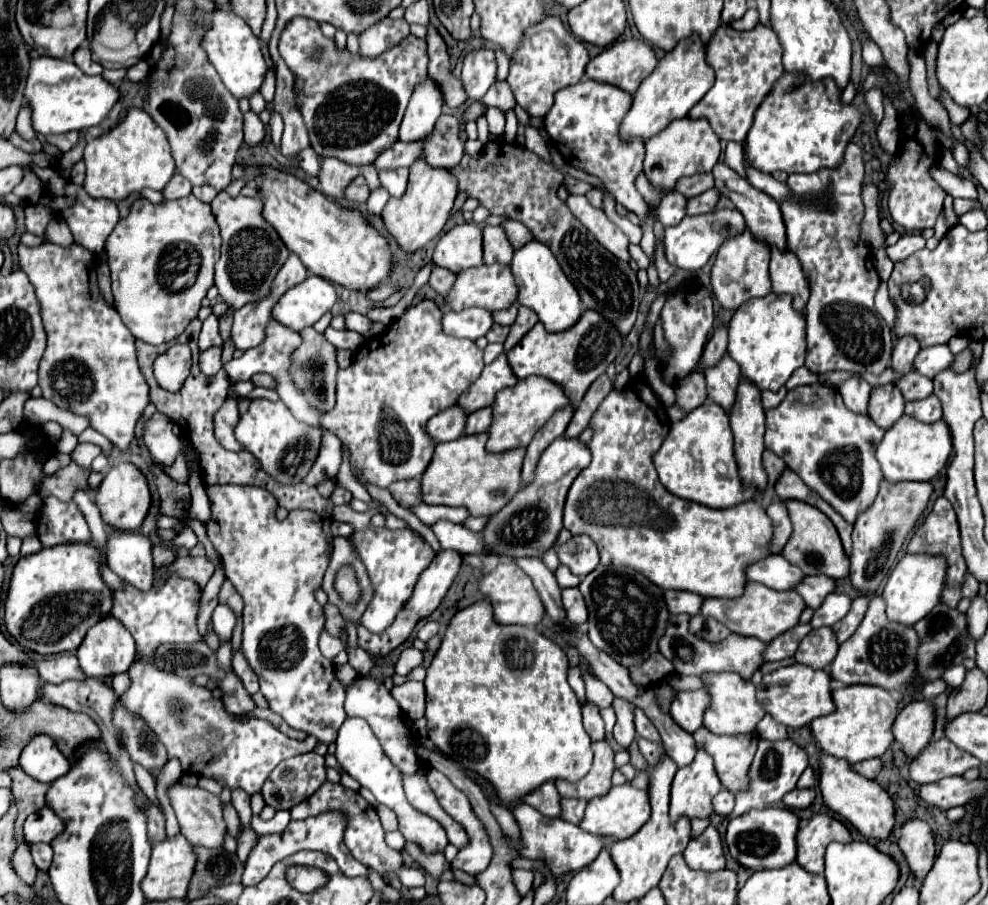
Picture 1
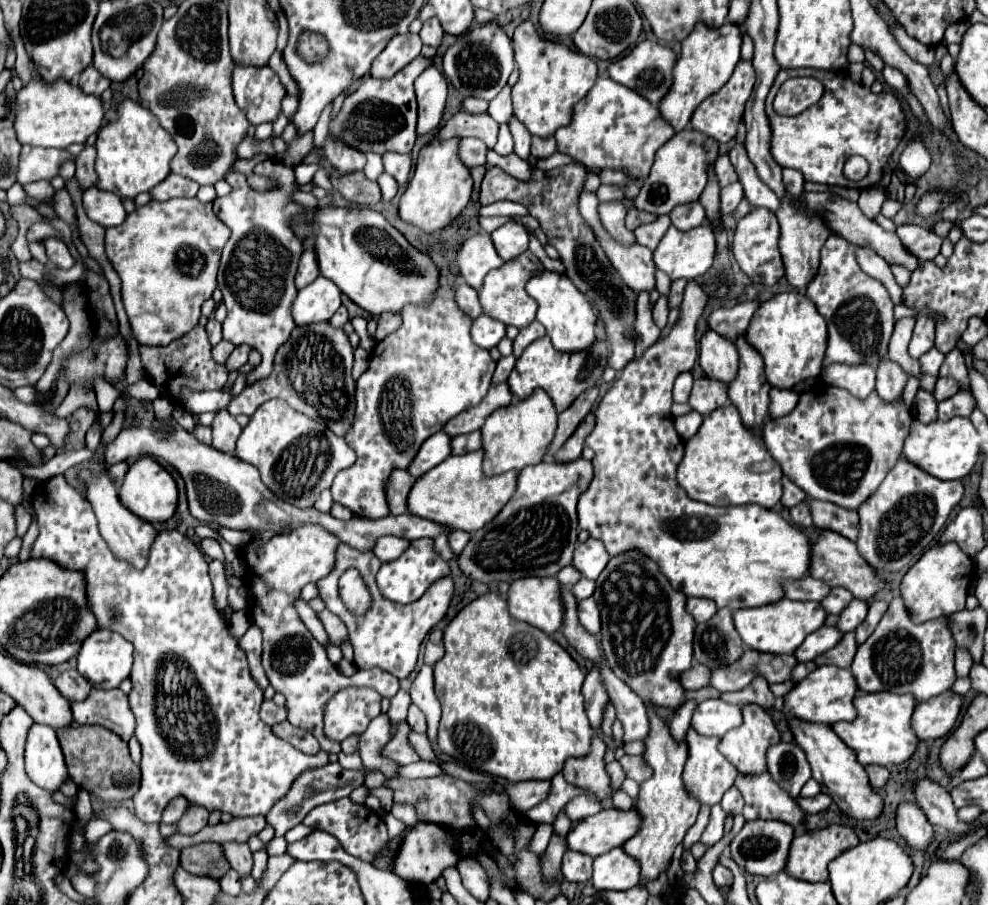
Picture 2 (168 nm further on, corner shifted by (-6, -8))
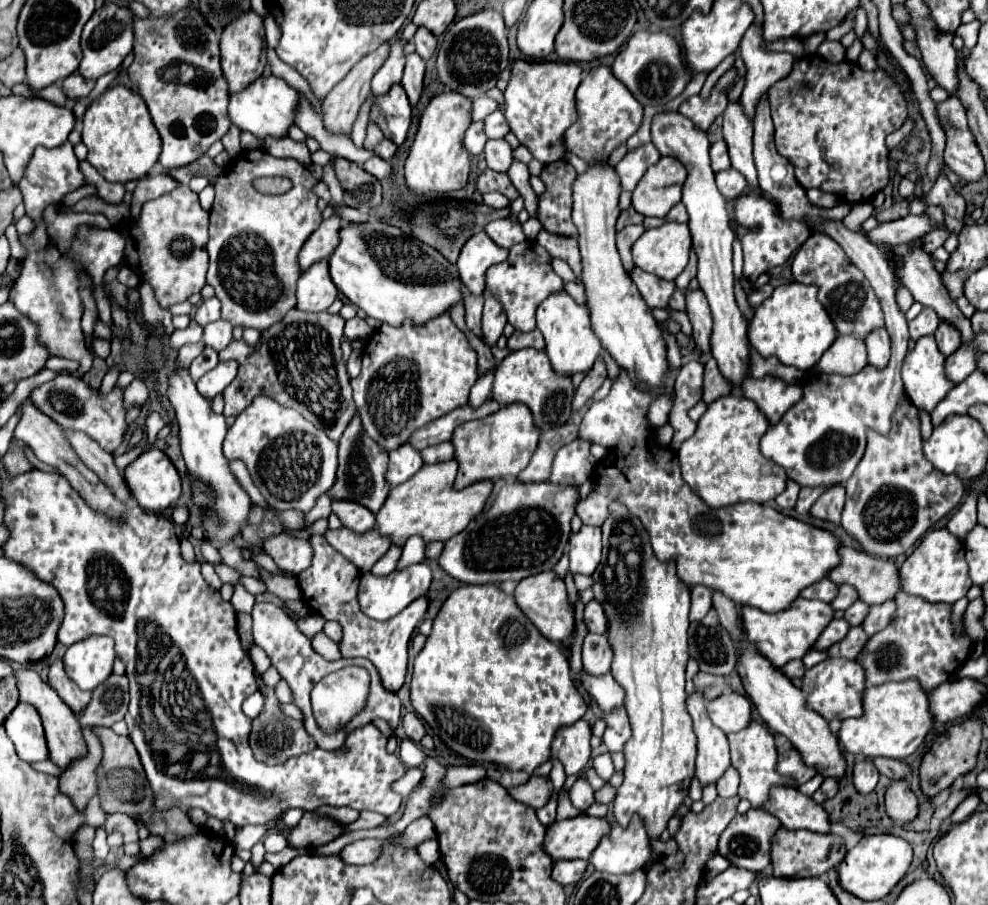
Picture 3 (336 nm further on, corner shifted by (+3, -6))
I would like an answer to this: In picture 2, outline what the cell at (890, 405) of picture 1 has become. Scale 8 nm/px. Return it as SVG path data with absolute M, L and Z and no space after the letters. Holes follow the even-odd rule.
M881 359L877 367L877 393L885 401L899 399L907 383L907 373L891 359Z

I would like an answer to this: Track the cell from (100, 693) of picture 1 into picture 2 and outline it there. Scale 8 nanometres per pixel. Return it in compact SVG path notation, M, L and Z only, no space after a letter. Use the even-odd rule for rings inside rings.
M91 689L91 695L85 701L71 703L73 719L79 725L101 725L117 733L123 741L135 731L135 717L129 707L129 695L121 689Z

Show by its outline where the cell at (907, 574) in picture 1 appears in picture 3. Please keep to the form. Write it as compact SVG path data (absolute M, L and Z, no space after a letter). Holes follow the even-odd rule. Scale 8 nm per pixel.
M946 529L926 533L922 543L900 567L900 583L902 591L908 595L918 595L930 603L954 605L972 587L972 581L968 577L968 565L964 559L964 545Z

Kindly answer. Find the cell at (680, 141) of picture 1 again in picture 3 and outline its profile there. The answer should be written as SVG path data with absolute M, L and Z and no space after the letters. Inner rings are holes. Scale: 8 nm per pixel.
M660 157L632 191L632 207L646 217L666 217L680 203L686 175L686 167L676 157Z

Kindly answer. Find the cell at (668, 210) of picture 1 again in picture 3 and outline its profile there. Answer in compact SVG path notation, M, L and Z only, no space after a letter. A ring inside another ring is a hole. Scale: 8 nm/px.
M678 203L674 205L668 215L666 215L666 221L676 221L676 223L686 223L688 221L688 213L684 209L684 203Z

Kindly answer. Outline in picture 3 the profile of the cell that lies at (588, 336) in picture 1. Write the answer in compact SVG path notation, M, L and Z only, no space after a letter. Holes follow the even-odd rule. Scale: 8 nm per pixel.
M520 349L512 351L498 367L496 367L496 379L494 379L494 389L492 397L502 403L526 403L532 409L534 423L538 429L544 433L548 429L554 429L558 425L568 423L570 419L570 405L572 405L572 395L574 395L574 385L570 375L558 375L544 351L538 349Z

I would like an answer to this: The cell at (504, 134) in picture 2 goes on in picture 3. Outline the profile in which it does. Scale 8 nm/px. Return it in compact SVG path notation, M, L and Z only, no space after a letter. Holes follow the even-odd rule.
M504 139L488 141L484 147L484 155L486 155L486 163L490 169L506 173L512 161L512 147Z

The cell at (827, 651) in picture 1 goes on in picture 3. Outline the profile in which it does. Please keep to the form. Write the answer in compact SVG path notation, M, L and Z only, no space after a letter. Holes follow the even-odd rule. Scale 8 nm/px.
M850 627L848 635L838 641L836 645L832 645L828 649L830 657L844 657L844 659L854 659L856 653L860 653L860 649L864 647L868 635L862 631L862 627Z

